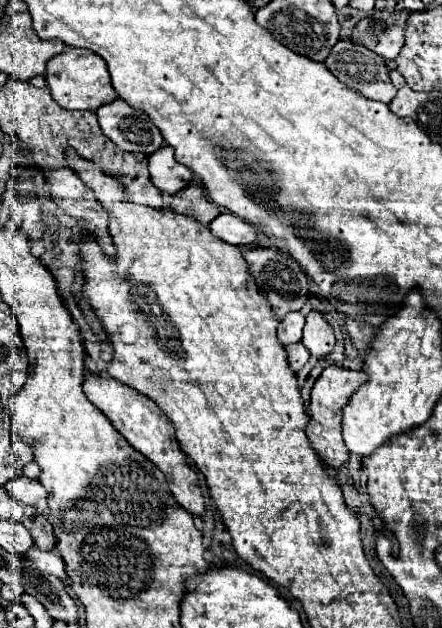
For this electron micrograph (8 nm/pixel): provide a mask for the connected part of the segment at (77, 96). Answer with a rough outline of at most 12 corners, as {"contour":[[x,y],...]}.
{"contour":[[66,47],[44,75],[64,109],[118,97],[102,57]]}

